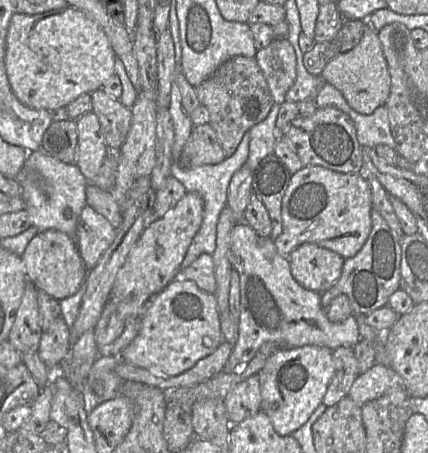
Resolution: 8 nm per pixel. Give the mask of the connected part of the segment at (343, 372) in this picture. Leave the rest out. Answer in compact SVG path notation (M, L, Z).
M341 346L333 351L335 372L327 388L323 403L330 407L348 396L352 384L359 376L359 362L354 348Z

